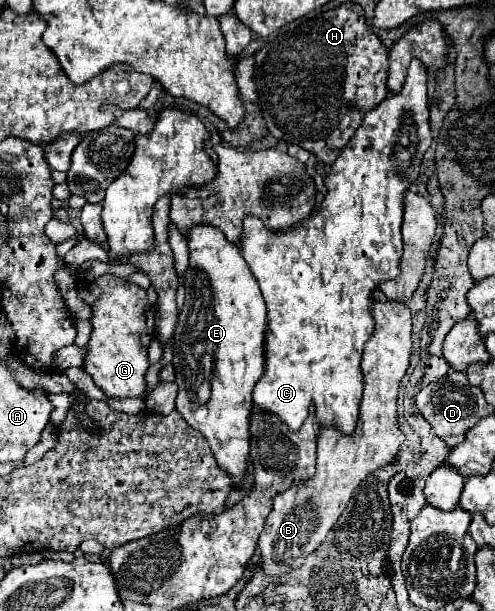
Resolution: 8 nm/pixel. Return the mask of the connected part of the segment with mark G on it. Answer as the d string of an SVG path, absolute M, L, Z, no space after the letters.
M103 276L87 290L79 286L79 296L93 308L93 334L87 346L89 354L85 358L87 374L91 374L93 382L105 392L107 398L143 398L147 394L147 348L155 338L153 306L147 300L147 292L123 278Z

